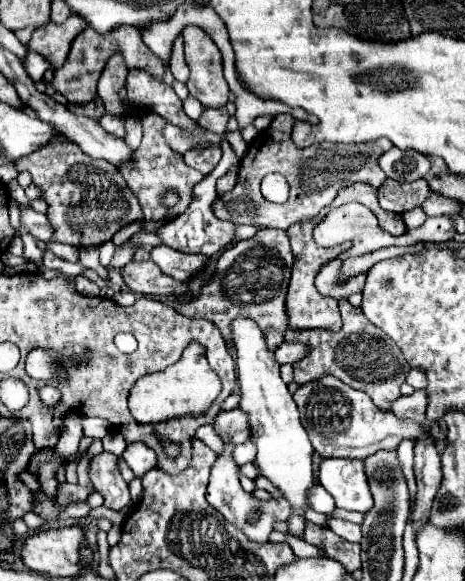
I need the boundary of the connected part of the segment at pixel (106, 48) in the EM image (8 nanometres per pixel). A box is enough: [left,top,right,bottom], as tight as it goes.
[51,26,165,106]

